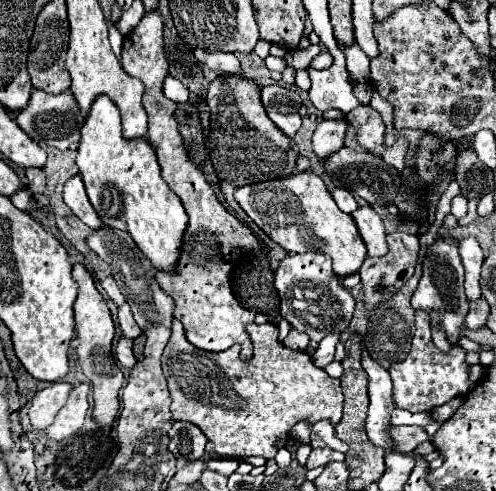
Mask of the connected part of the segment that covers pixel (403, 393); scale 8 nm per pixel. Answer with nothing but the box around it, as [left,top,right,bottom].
[390,310,476,412]

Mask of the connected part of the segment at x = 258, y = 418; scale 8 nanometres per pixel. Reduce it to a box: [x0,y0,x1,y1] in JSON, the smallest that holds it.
[162,320,344,460]

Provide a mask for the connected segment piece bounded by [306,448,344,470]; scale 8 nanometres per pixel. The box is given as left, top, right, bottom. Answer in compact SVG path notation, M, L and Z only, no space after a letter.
M316 448L316 450L312 450L312 454L306 462L306 468L310 470L310 468L316 468L316 466L326 466L332 460L344 460L344 454L330 450L330 448Z

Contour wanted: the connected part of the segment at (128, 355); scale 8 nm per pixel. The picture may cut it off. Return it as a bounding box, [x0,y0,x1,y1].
[116,336,136,368]

